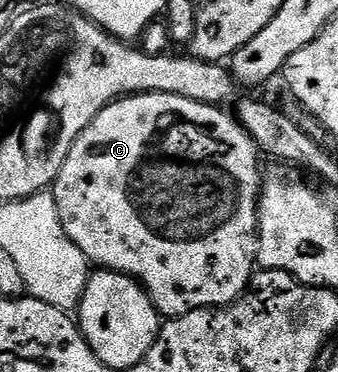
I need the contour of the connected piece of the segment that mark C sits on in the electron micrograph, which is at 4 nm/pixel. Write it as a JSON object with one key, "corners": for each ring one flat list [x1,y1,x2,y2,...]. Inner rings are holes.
{"corners":[[146,92,134,96,126,96,107,104,99,114,78,134,74,146,70,146,70,154,66,154,66,162,62,162,62,170,58,170,58,178,50,189,54,202,58,206,58,218,62,222,62,230,82,250,82,254,97,269,109,272,123,272,132,277,141,288,148,293,152,304,161,317,171,318,190,314,190,310,199,308,223,308,233,301,239,300,248,291,248,284,257,271,256,250,258,247,258,209,260,207,260,158,262,151,254,138,242,125,235,115,224,113,220,106,212,106,208,112,208,132,191,124,188,120,180,120,176,112,172,112,174,97,165,92]]}

